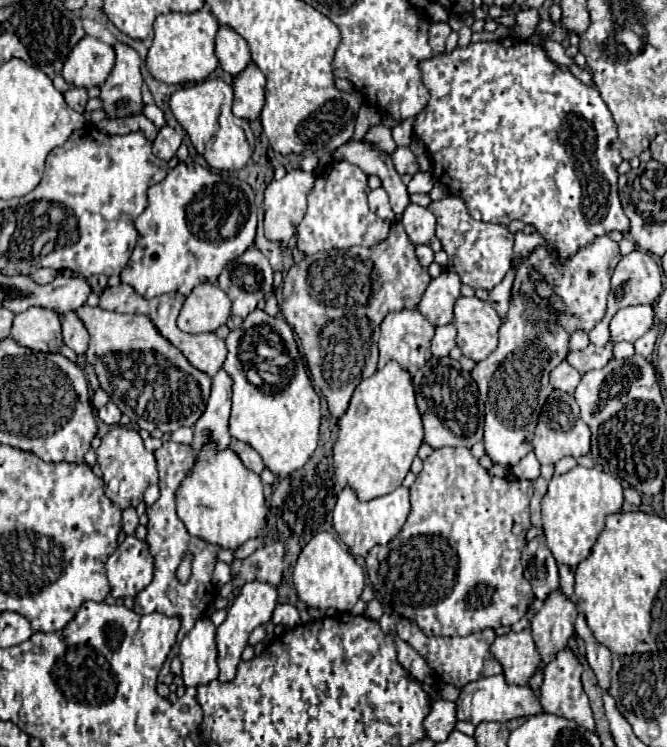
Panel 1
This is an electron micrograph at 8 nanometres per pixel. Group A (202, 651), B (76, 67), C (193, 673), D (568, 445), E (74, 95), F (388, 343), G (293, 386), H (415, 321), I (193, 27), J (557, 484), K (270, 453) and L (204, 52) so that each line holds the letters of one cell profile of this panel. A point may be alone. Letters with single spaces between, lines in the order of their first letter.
A C
B
D
E
F H
G K
I L
J

